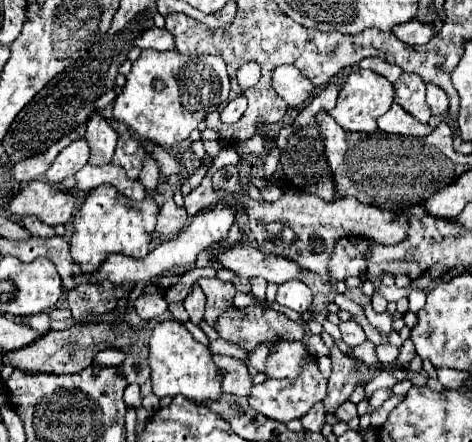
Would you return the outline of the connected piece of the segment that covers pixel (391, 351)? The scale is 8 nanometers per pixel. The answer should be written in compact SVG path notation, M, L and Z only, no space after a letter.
M389 344L375 346L375 352L377 352L377 358L381 362L393 362L393 358L397 358L397 348L395 346L389 346Z

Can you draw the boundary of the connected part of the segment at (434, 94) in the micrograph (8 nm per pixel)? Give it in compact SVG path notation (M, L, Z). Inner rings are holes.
M427 84L427 104L435 116L447 112L447 108L449 108L447 94L439 86L433 86L433 84Z

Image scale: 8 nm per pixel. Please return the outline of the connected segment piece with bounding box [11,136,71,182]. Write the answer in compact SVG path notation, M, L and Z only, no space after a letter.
M65 136L63 140L55 142L55 146L51 146L47 152L17 162L17 164L11 168L13 178L19 180L19 182L31 182L31 180L43 178L43 174L47 172L47 168L49 168L51 162L55 160L55 156L57 156L69 142L71 142L71 136Z

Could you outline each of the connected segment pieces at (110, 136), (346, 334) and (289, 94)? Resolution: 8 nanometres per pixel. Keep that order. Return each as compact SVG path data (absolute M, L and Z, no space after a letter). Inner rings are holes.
M95 110L89 116L85 138L91 148L89 164L109 164L113 158L119 134L117 134L117 130L113 130L113 126L105 118L103 110Z
M349 320L349 322L341 322L339 328L341 328L343 342L345 342L347 346L359 346L359 344L367 342L367 336L365 336L363 328L361 328L357 322L353 322L353 320Z
M277 66L273 70L273 88L291 108L303 104L313 92L313 84L295 66Z

